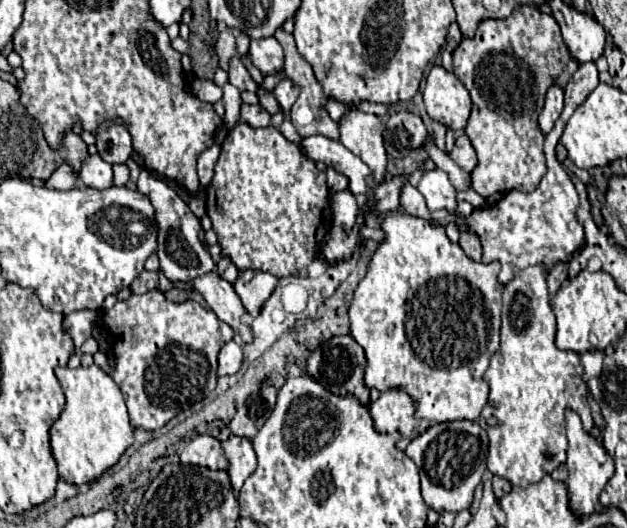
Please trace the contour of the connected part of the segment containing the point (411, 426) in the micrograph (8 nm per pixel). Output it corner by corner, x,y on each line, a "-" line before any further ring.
398,389
382,393
378,397
378,401
374,401
370,405
374,429
378,433
398,431
400,441
396,443
396,447
402,449
402,451
406,449
406,445
416,435
420,435
422,431
428,429
428,423
416,419
414,411
416,411
416,403
412,401
412,397
402,393
402,391
398,391

